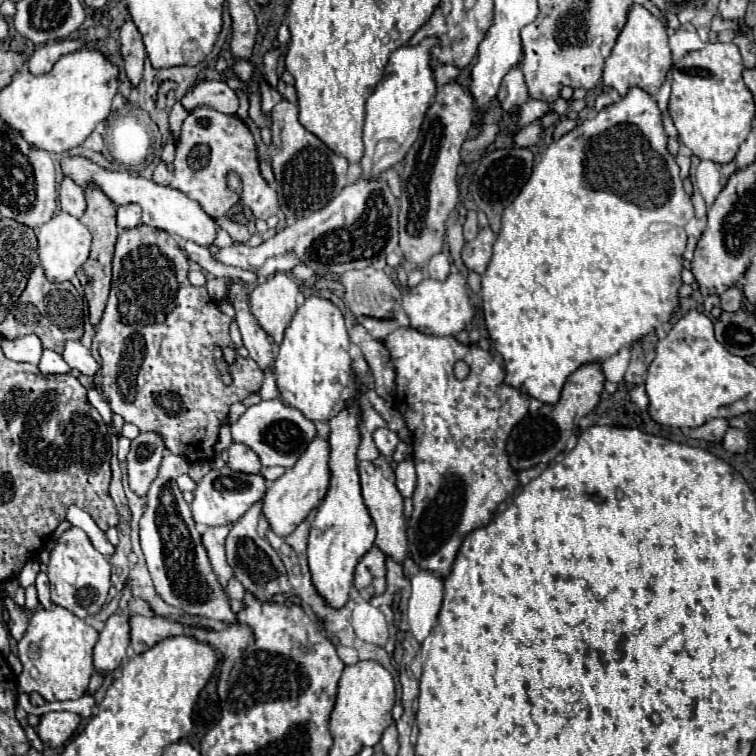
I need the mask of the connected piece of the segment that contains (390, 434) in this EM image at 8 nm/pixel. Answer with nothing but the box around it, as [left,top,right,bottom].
[374,429,400,457]

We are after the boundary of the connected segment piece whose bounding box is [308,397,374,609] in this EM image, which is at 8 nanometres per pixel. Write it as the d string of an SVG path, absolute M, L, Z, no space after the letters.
M358 397L346 399L344 407L338 411L336 417L328 421L330 425L330 489L324 501L318 507L318 513L310 527L308 537L308 567L312 575L312 585L322 595L322 599L340 609L350 599L354 567L358 565L360 557L374 547L374 523L362 503L360 493L360 479L358 479L358 459L356 449L360 443L360 407Z

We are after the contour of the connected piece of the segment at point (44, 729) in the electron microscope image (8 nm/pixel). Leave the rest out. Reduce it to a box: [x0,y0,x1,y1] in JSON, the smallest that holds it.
[36,711,80,747]

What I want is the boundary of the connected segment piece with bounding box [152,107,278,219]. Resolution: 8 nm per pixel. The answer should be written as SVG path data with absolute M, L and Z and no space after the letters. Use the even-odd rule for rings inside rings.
M198 107L198 109L190 111L190 115L182 123L182 131L176 141L174 173L170 173L166 169L164 161L160 161L154 169L152 181L158 185L166 185L166 187L174 187L174 189L182 191L190 199L198 201L202 205L202 209L214 219L222 217L238 201L248 205L256 219L268 219L268 217L276 215L276 211L278 211L276 191L260 175L258 149L256 149L250 129L236 115L226 115L226 113L220 113L210 107ZM202 117L210 119L208 127L202 127L198 123ZM228 171L236 171L240 175L242 185L244 185L242 195L236 195L234 191L228 189L228 185L226 185Z

